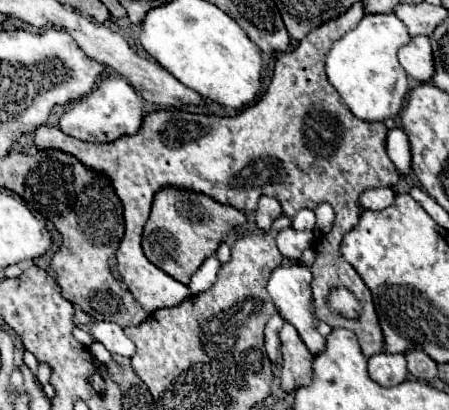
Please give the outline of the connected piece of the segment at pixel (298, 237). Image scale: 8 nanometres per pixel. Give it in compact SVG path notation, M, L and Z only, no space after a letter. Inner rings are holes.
M283 229L277 235L277 247L285 259L299 259L305 249L309 249L315 241L315 235L311 231L295 231L295 229Z

